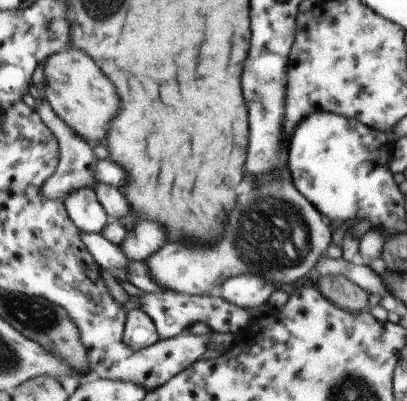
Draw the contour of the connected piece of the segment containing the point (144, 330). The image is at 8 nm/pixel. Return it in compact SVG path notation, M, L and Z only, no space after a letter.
M130 309L127 312L124 334L122 340L132 350L142 350L158 342L157 333L153 320L142 312L142 309Z

